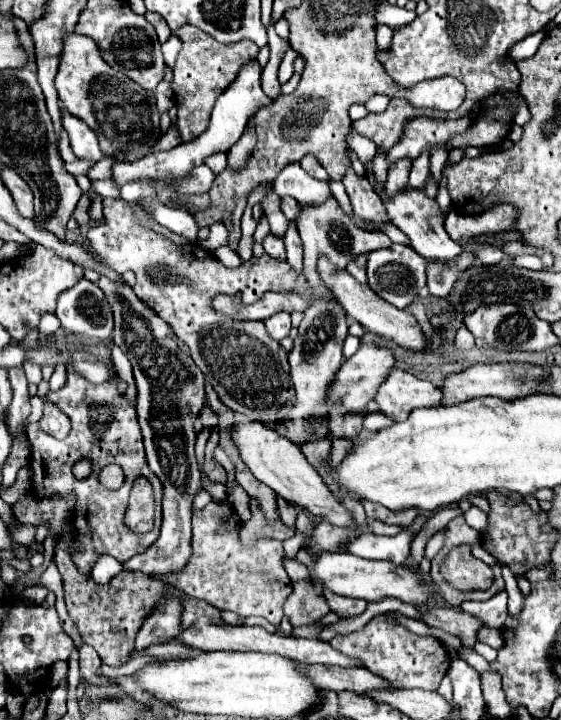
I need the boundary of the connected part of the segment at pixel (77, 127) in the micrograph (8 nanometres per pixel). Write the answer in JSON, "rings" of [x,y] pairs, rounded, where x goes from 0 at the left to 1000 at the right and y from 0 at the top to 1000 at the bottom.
{"rings":[[[114,156],[114,181],[121,183],[125,203],[135,219],[164,225],[182,222],[182,211],[175,208],[175,194],[168,192],[168,183],[153,172],[139,169],[139,164]]]}

